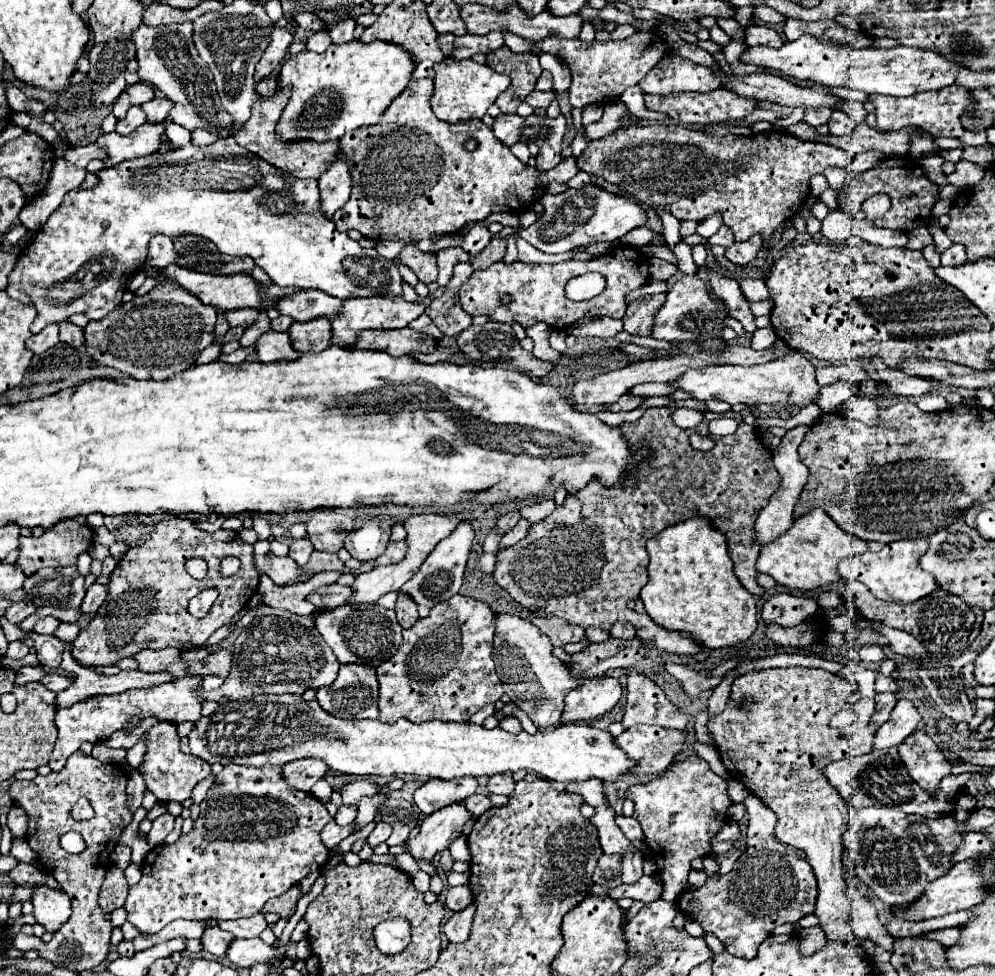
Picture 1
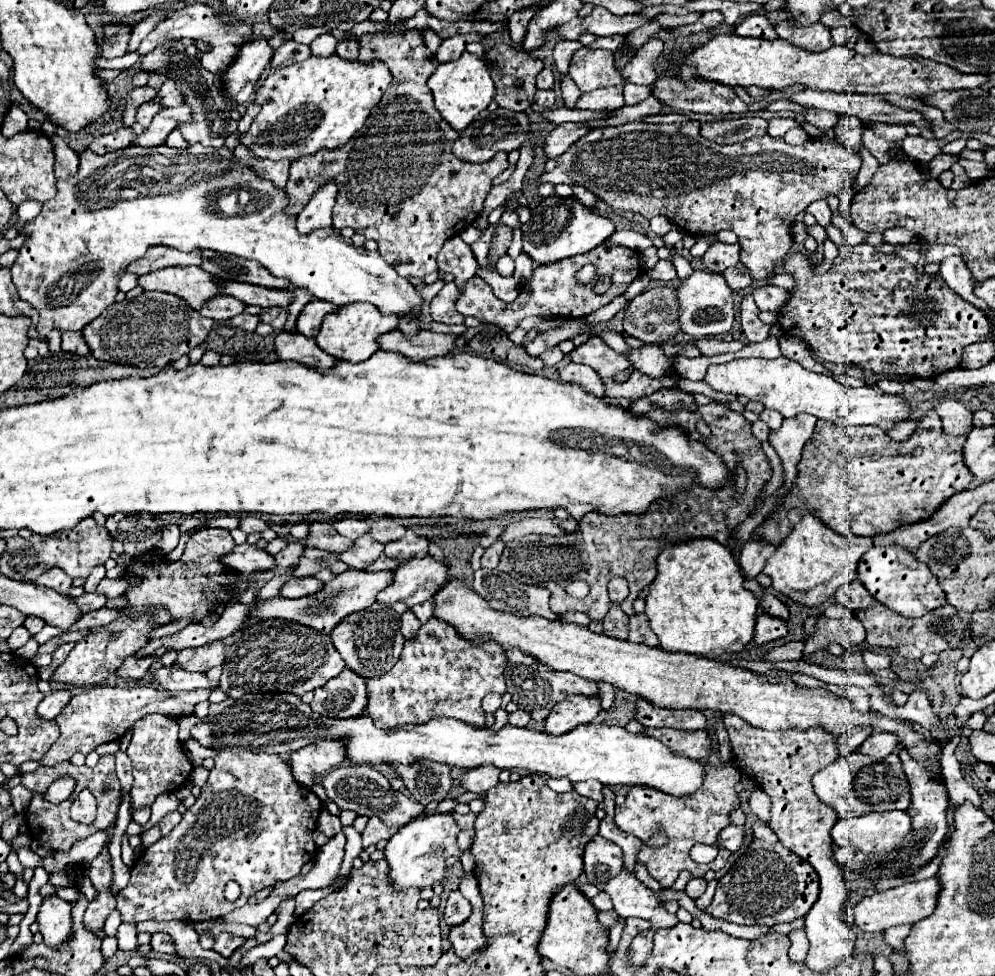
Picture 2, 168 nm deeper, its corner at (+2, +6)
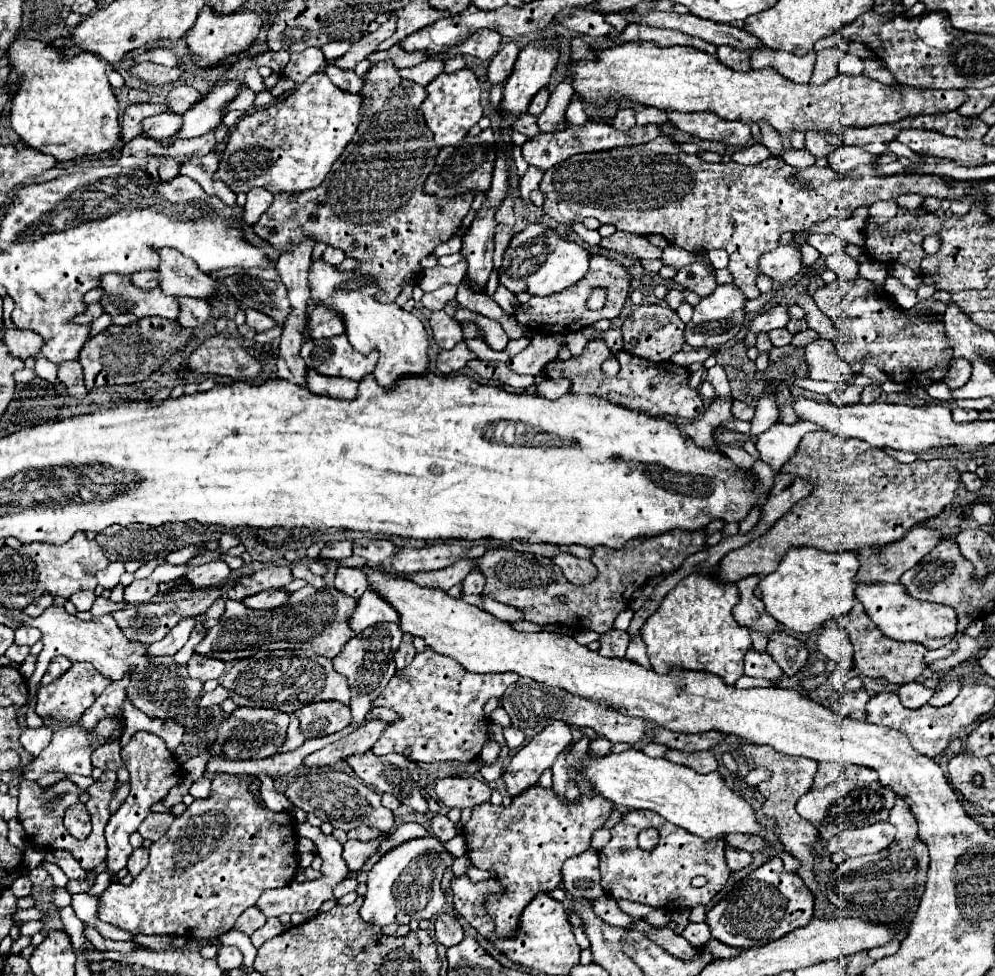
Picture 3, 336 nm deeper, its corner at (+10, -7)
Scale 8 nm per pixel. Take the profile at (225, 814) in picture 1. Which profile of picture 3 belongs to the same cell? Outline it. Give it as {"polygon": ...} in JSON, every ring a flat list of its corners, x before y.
{"polygon":[[217,775,211,781,211,795,207,799,195,799,183,815,175,817,169,831,151,845,149,865,133,879,133,883,127,887,111,883,99,895,97,919,131,933,167,933,173,937,211,939,233,929,237,917,253,907,263,891,291,883,297,873,295,823,289,813,261,809,247,785,249,777,245,775]]}

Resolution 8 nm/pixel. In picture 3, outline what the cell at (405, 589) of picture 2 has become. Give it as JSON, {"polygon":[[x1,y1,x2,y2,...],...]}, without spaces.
{"polygon":[[367,589,363,593,363,597,357,601,357,607,351,615,351,631,353,635,359,635,363,629,375,625,375,623,383,623,383,621,399,621,399,615,395,609,391,609,391,605,387,605,385,599,377,597,377,593,371,589]]}

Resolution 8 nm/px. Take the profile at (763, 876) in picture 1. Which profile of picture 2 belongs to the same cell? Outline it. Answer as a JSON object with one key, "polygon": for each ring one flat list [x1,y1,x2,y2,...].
{"polygon":[[757,818,753,822,751,844,719,880,715,898,707,912,717,920,727,920,733,924,775,926,805,916,815,904,817,894,819,880,813,866,801,860,797,854,789,852,777,840,777,834,763,820]]}

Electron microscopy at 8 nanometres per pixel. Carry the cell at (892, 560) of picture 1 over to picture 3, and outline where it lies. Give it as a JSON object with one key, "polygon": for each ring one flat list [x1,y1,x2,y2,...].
{"polygon":[[889,583,859,585,857,599,861,601,865,613,873,619,873,623,889,639,901,643,921,643,927,649,939,649,947,645,957,633,957,615,951,607,913,601,913,597,907,595,903,585,889,585]]}

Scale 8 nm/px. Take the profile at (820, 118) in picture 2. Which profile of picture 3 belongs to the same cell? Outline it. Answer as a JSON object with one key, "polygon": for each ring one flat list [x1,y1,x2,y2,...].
{"polygon":[[805,133,805,149,815,157,829,157,837,145,841,145,841,137,835,137,831,133]]}

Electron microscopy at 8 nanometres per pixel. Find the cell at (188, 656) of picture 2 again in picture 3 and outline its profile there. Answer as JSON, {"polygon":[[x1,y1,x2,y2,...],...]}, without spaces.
{"polygon":[[193,655,187,669,189,669,189,677,199,679,199,681,209,681,209,679,219,679,223,675,225,663,203,657,203,655]]}

